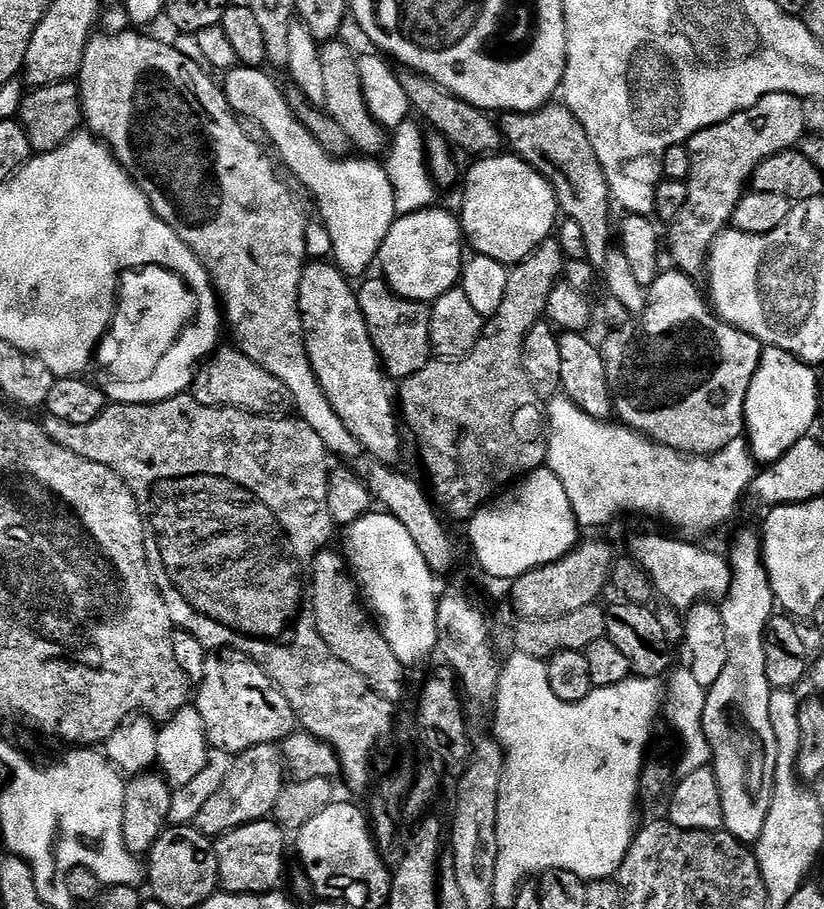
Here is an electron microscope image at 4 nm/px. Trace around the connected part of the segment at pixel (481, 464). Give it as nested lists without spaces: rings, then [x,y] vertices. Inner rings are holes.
[[[556,238],[543,240],[534,251],[531,252],[520,264],[515,265],[508,273],[508,281],[506,282],[506,294],[503,295],[502,304],[498,307],[496,313],[487,317],[484,325],[484,332],[480,336],[480,341],[474,346],[474,350],[470,350],[466,355],[460,357],[459,360],[441,360],[433,358],[428,361],[428,365],[422,370],[418,370],[418,374],[410,374],[410,378],[399,381],[400,398],[398,394],[398,408],[402,413],[402,420],[408,423],[408,428],[412,431],[412,436],[416,439],[416,444],[420,447],[420,460],[424,463],[424,468],[428,471],[428,480],[432,483],[431,491],[436,491],[435,499],[440,499],[439,507],[449,512],[456,520],[461,522],[467,521],[477,510],[483,508],[493,498],[499,497],[509,486],[515,485],[517,481],[533,472],[535,468],[545,467],[548,458],[548,421],[546,419],[545,405],[538,398],[538,394],[534,394],[534,386],[530,386],[530,378],[526,378],[526,370],[522,366],[522,350],[526,346],[526,334],[530,334],[530,330],[535,324],[541,323],[545,319],[548,311],[548,303],[550,302],[550,290],[554,290],[556,284],[561,283],[564,275],[564,266],[566,263],[566,255],[564,256],[564,248],[556,241]]]

